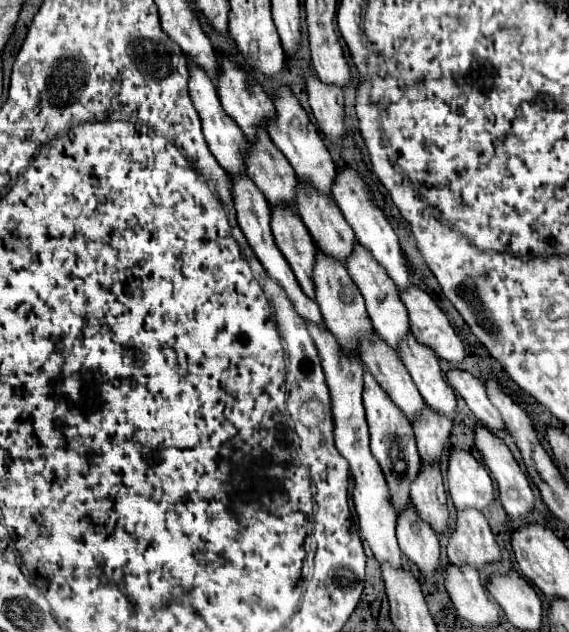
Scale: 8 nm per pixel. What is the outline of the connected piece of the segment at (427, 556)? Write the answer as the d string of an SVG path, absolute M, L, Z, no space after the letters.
M407 505L407 513L397 515L397 541L407 559L415 561L423 571L423 579L431 583L439 567L439 539L415 513L413 505Z

